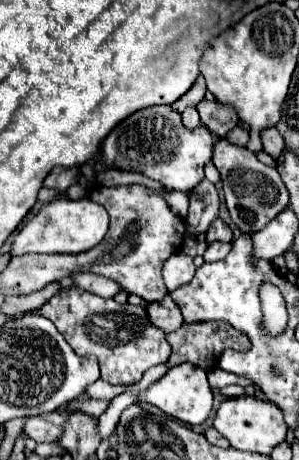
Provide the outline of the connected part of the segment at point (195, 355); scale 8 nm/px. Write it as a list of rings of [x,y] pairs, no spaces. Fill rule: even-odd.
[[[203,321],[203,323],[183,323],[177,331],[167,333],[167,341],[173,349],[167,367],[175,367],[181,365],[185,361],[201,367],[205,373],[211,373],[217,365],[219,365],[219,357],[225,349],[235,349],[235,351],[249,351],[251,343],[247,339],[247,335],[243,335],[241,331],[235,331],[235,327],[231,327],[227,321]]]

